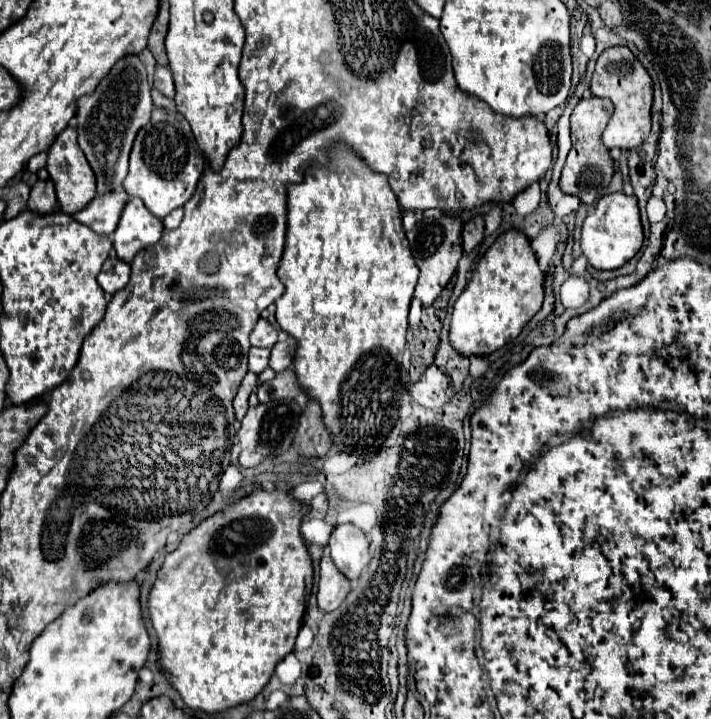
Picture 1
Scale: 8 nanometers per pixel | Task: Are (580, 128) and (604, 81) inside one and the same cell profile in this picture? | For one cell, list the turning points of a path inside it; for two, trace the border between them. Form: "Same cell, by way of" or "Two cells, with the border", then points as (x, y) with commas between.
Two cells, with the border (593, 95), (599, 98), (608, 98), (614, 106), (613, 115), (601, 138), (603, 144), (610, 150)

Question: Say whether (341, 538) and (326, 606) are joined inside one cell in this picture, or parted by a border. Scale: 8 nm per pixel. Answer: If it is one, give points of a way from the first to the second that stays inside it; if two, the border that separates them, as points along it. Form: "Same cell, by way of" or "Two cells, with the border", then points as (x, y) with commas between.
Two cells, with the border (326, 552), (328, 553), (328, 557), (330, 557), (330, 559), (333, 559), (336, 569), (341, 574), (344, 574), (352, 583)

